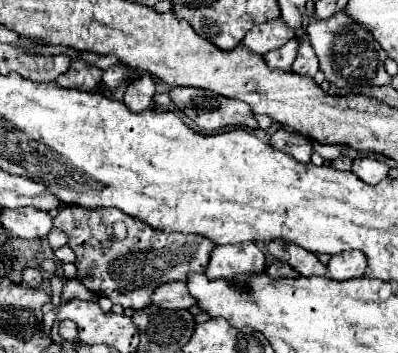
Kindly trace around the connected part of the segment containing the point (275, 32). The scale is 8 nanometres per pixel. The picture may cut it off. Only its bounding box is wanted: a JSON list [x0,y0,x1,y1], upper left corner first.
[242,18,294,56]

